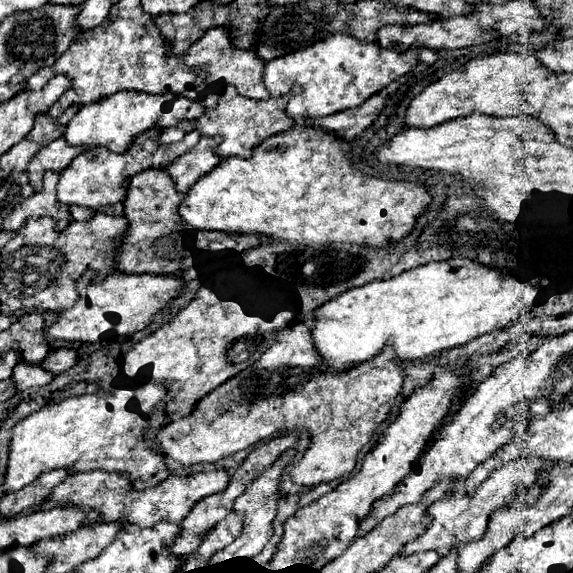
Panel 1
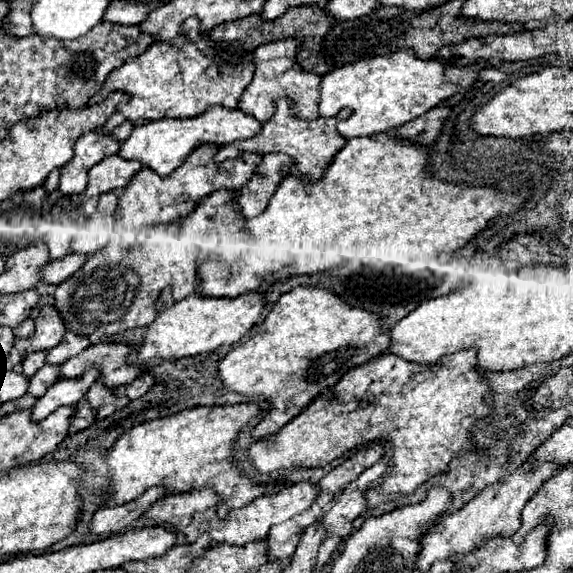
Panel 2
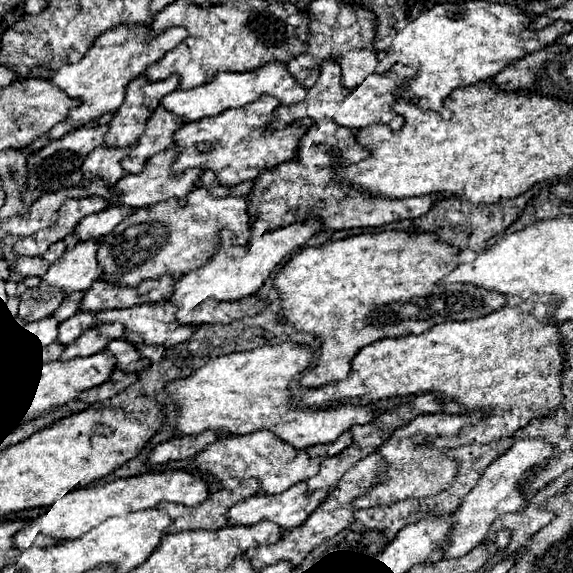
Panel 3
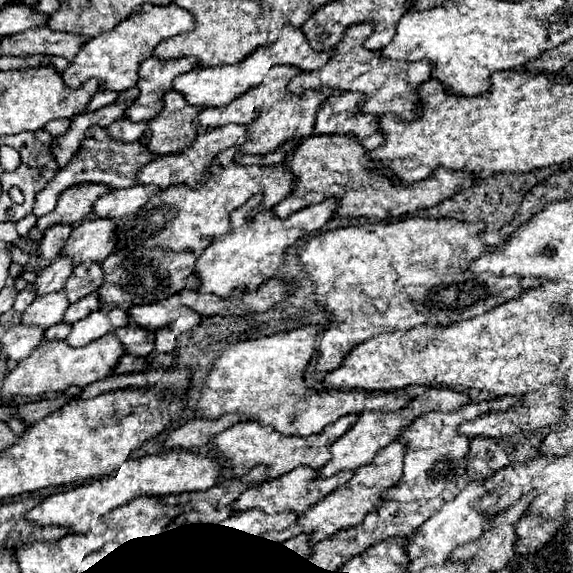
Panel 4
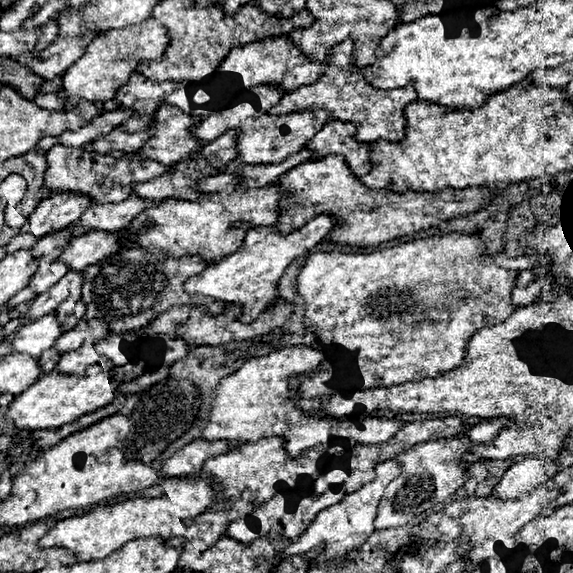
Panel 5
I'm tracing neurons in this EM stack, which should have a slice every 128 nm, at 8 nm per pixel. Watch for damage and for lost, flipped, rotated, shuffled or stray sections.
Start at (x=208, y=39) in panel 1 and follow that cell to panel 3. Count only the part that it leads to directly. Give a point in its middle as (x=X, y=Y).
(x=340, y=29)

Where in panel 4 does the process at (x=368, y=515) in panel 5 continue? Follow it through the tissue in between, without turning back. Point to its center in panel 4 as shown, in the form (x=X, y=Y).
(x=345, y=508)

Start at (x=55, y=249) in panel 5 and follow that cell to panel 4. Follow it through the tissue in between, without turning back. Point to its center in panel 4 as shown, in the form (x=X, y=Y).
(x=53, y=244)

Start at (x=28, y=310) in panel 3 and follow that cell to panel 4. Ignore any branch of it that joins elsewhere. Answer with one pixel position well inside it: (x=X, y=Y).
(x=54, y=279)

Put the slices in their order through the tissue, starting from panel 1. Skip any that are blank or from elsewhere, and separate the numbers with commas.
1, 2, 3, 4, 5

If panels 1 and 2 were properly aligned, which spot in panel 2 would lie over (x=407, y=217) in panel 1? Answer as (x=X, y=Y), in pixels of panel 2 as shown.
(x=451, y=237)

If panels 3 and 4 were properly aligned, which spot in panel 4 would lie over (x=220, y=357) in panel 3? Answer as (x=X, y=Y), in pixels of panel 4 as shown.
(x=208, y=351)

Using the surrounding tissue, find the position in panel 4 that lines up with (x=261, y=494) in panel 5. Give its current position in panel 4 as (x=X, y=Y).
(x=292, y=462)

